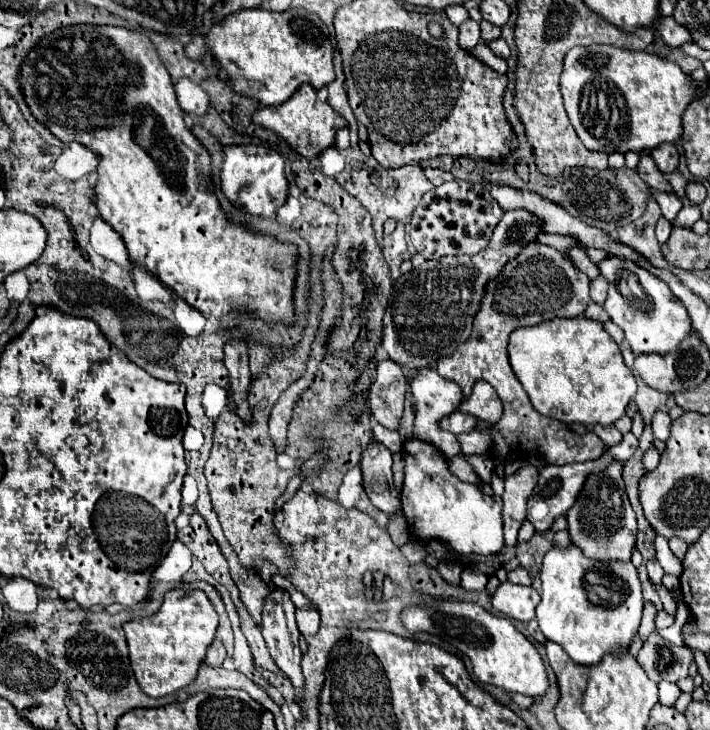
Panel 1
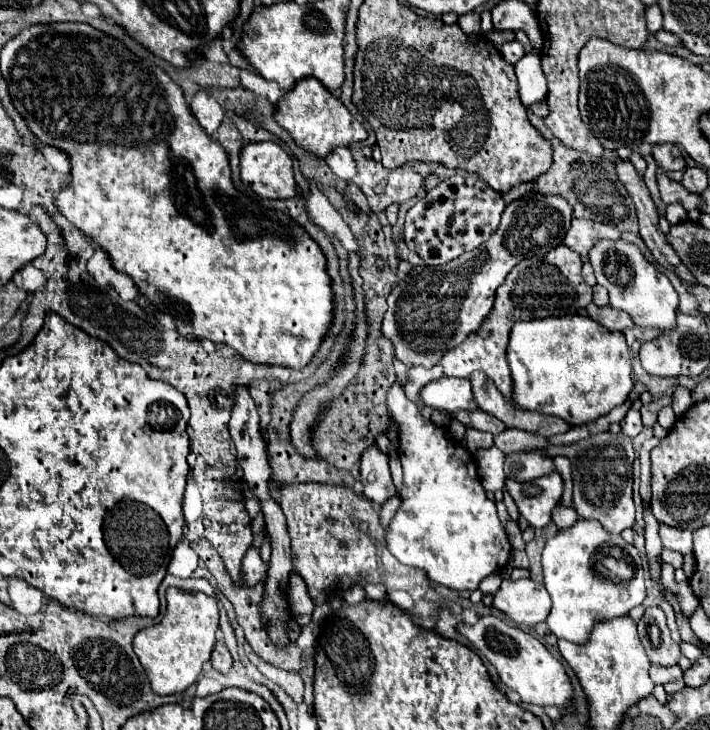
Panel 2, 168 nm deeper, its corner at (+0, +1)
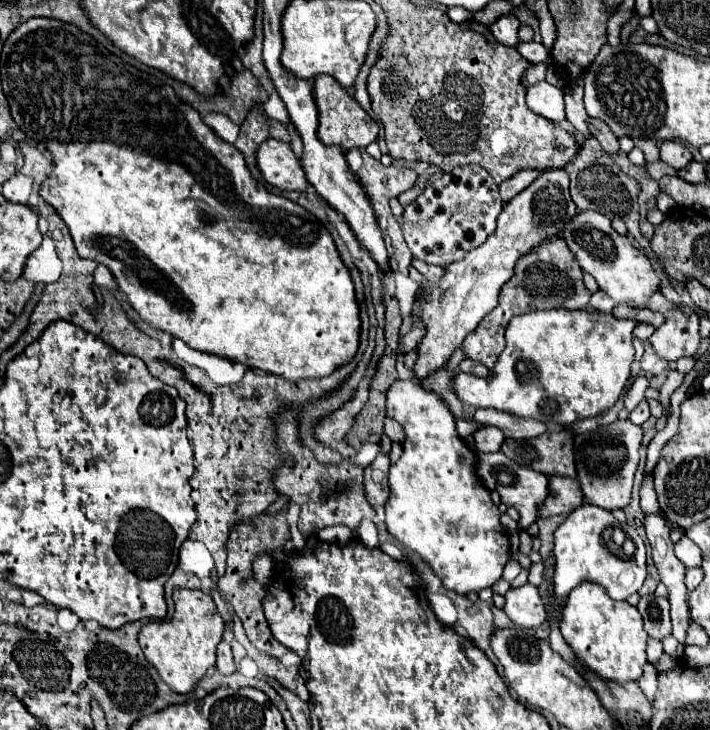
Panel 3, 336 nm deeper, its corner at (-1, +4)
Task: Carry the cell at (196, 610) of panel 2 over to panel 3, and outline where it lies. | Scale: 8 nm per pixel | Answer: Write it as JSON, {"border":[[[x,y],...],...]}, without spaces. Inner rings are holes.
{"border":[[[174,590],[174,616],[168,622],[154,622],[142,626],[138,634],[140,648],[146,660],[158,670],[160,678],[180,694],[190,692],[196,682],[216,664],[216,646],[222,640],[224,620],[216,612],[212,596],[204,590]]]}

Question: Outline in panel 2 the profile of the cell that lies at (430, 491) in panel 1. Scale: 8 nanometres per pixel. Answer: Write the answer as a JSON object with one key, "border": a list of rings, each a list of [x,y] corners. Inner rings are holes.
{"border":[[[399,381],[387,391],[387,411],[391,421],[399,425],[397,451],[403,465],[401,505],[385,533],[387,549],[401,563],[423,569],[439,585],[475,591],[485,577],[507,565],[511,546],[513,550],[525,550],[522,530],[511,518],[503,529],[495,503],[487,499],[479,481],[477,463],[469,449],[457,443],[431,417],[425,417],[417,403],[405,397]]]}

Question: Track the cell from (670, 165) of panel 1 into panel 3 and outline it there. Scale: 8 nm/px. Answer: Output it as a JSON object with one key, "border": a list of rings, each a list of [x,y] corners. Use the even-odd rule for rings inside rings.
{"border":[[[666,140],[666,142],[662,142],[662,146],[660,146],[660,158],[662,158],[662,162],[666,162],[668,166],[672,166],[672,168],[676,168],[676,170],[682,170],[682,168],[686,168],[688,162],[692,160],[692,154],[690,154],[690,150],[688,150],[684,144]]]}

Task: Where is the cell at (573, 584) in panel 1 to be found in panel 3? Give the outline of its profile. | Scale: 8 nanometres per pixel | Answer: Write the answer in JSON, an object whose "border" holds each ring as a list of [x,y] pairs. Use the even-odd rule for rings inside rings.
{"border":[[[582,504],[572,514],[568,514],[566,522],[562,522],[562,526],[554,532],[556,562],[554,562],[552,580],[554,580],[554,596],[560,604],[582,582],[592,582],[592,584],[602,586],[612,600],[626,600],[630,594],[634,594],[642,588],[642,584],[646,580],[646,548],[644,548],[644,542],[638,536],[638,532],[632,526],[620,526],[624,530],[626,538],[630,538],[636,546],[636,550],[634,550],[634,554],[630,554],[630,558],[628,556],[620,558],[620,556],[612,554],[606,548],[606,542],[602,540],[602,532],[606,528],[618,528],[618,526],[620,524],[612,516],[612,512],[592,506],[592,504]]]}

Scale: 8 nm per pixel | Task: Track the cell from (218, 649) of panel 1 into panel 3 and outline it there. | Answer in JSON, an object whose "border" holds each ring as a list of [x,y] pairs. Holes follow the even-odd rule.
{"border":[[[222,640],[222,642],[218,644],[216,668],[218,668],[222,674],[232,674],[232,672],[236,672],[236,666],[234,666],[234,660],[232,660],[232,650],[230,650],[230,644],[228,644],[226,640]]]}

